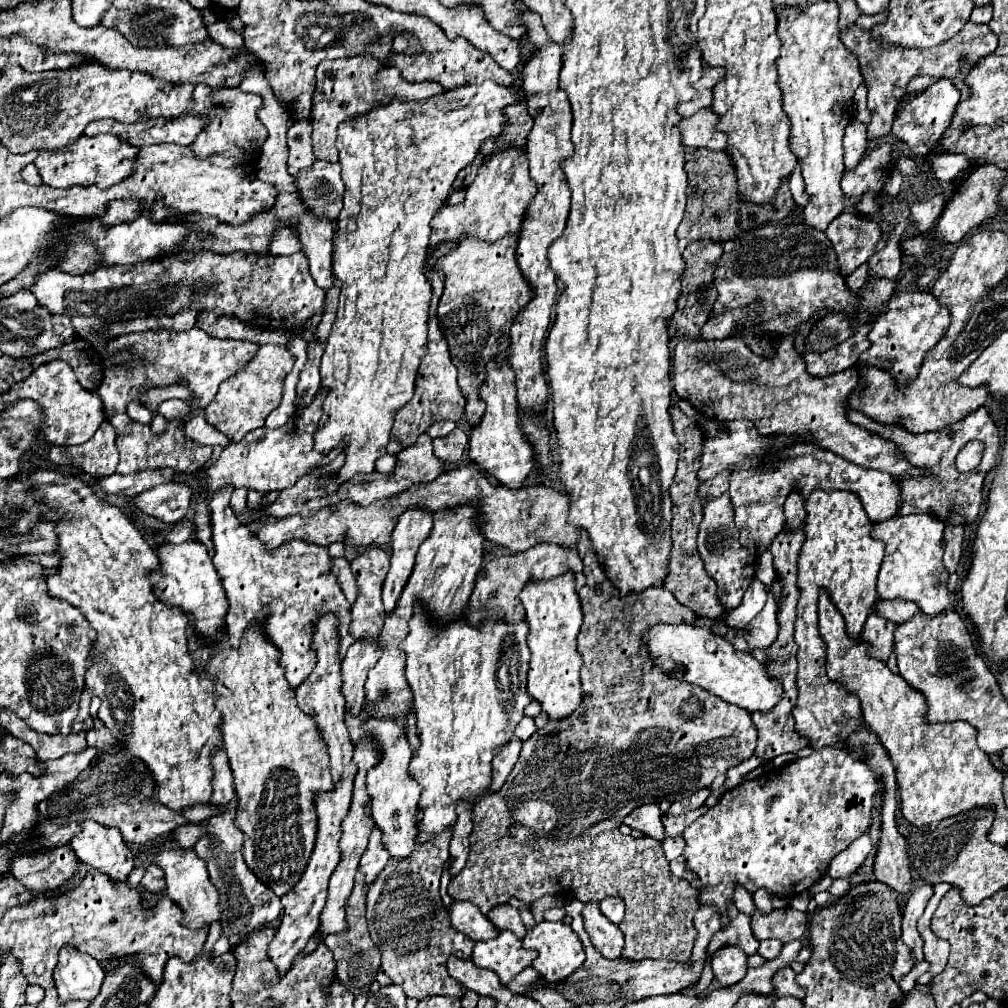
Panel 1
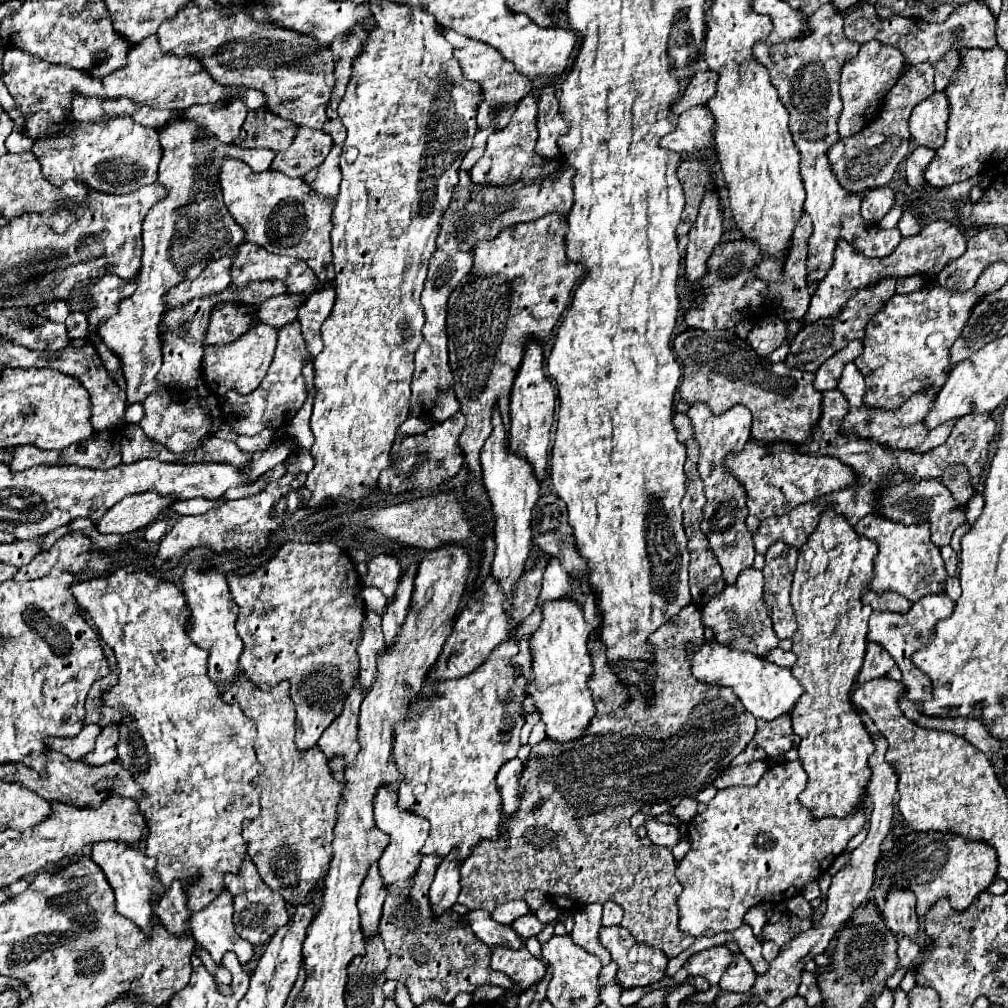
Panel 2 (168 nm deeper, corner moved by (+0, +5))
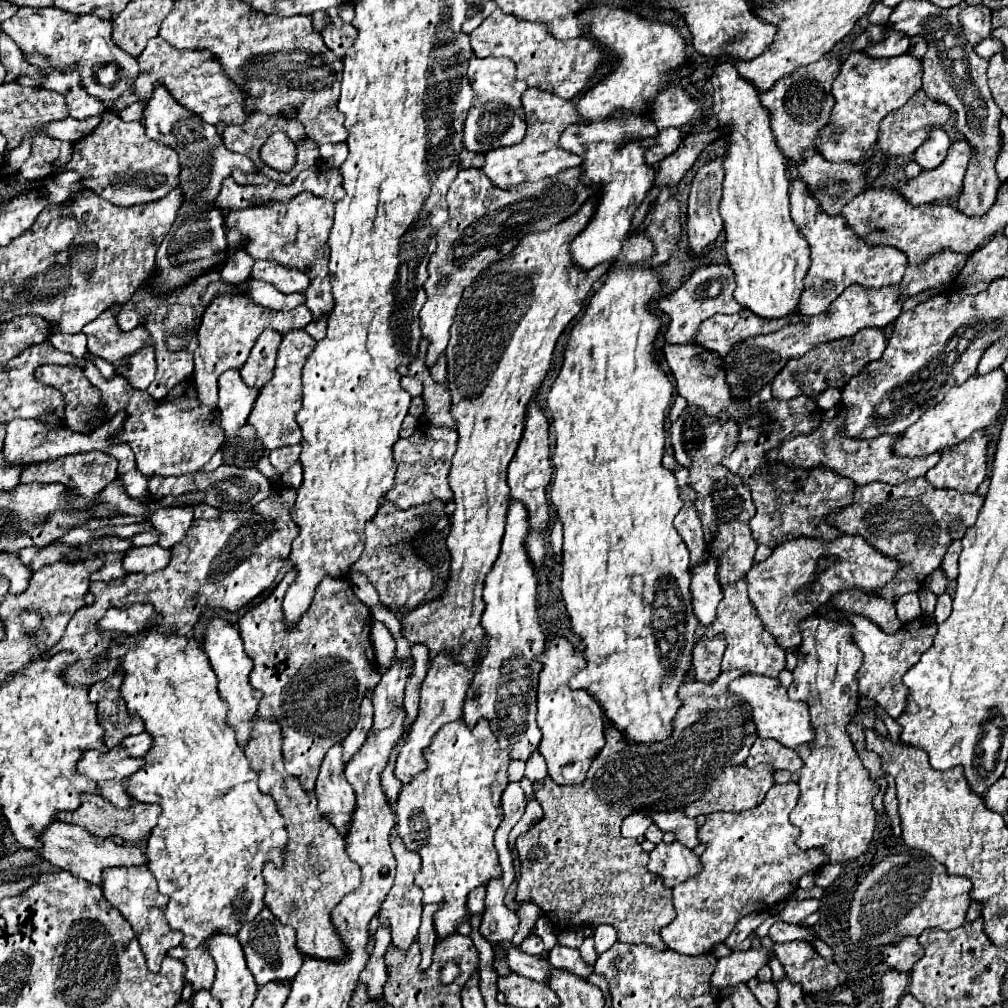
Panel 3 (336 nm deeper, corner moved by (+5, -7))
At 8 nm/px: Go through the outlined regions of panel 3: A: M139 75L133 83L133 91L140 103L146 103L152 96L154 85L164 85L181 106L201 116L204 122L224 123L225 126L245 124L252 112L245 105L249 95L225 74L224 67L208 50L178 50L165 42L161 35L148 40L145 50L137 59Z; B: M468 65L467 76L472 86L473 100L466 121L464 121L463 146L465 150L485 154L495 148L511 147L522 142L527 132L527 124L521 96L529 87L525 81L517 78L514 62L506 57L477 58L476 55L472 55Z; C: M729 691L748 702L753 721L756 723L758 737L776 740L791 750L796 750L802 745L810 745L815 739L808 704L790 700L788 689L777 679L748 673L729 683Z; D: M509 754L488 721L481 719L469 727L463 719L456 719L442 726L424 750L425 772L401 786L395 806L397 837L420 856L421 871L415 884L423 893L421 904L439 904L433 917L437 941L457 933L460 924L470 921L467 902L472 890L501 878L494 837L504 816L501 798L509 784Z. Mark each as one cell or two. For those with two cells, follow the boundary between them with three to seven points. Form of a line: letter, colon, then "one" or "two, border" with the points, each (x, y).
A: one
B: one
C: one
D: one

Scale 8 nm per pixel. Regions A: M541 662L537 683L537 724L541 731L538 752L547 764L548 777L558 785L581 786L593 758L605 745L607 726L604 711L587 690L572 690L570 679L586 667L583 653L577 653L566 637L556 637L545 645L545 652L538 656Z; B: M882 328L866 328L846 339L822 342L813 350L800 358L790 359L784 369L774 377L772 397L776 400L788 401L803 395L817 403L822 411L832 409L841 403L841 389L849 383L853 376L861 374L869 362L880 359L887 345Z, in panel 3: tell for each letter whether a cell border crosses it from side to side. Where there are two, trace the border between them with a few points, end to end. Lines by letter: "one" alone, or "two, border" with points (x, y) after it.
A: one
B: two, border (840, 389), (829, 387), (816, 398), (816, 401)

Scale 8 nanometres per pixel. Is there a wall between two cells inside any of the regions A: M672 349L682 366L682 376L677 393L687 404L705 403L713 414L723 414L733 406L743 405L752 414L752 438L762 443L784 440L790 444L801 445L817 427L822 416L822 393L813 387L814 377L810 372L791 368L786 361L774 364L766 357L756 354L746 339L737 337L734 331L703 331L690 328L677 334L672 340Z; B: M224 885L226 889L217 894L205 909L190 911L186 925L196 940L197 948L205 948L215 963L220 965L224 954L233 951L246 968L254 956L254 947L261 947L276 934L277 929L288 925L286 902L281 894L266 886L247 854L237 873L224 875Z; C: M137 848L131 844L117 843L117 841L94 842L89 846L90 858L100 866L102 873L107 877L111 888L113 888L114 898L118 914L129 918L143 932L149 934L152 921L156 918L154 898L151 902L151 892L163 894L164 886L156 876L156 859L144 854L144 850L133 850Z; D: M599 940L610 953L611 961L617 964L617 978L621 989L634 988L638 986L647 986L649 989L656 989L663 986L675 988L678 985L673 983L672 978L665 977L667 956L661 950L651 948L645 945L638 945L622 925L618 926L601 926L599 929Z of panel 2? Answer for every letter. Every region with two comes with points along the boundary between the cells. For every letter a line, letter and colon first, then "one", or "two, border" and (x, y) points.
A: one
B: two, border (226, 888), (233, 904), (231, 921), (234, 930), (254, 946)
C: one
D: one

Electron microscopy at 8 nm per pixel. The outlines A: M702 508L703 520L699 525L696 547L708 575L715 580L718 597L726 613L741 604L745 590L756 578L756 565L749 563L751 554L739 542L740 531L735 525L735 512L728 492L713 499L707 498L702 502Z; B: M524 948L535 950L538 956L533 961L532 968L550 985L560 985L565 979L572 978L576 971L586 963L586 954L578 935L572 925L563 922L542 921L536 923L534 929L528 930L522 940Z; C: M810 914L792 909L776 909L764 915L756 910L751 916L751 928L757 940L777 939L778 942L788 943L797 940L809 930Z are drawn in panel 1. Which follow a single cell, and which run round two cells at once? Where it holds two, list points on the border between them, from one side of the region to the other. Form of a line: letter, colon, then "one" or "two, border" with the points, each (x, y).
A: one
B: one
C: one

